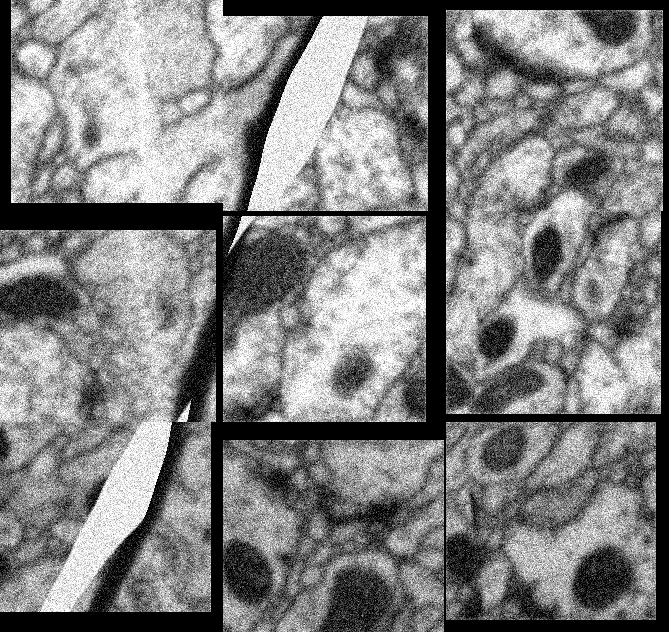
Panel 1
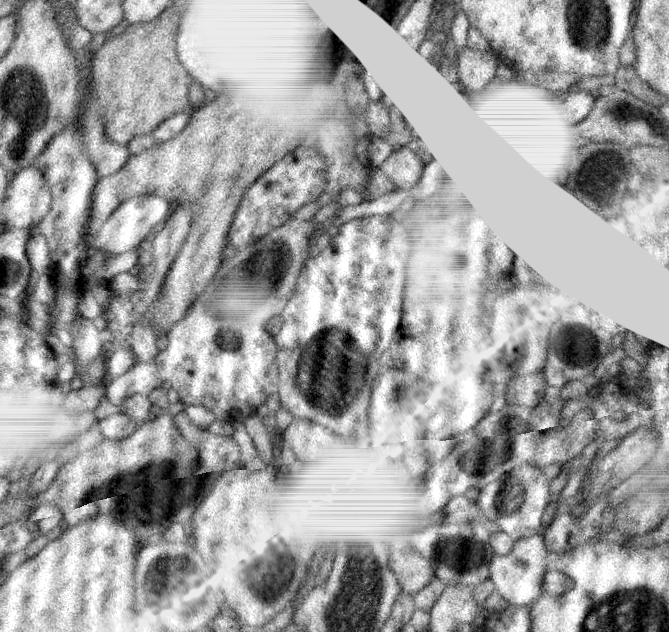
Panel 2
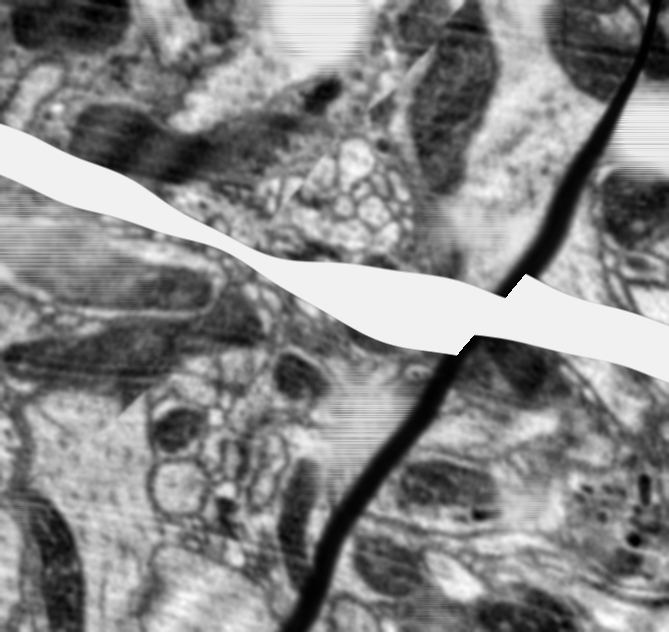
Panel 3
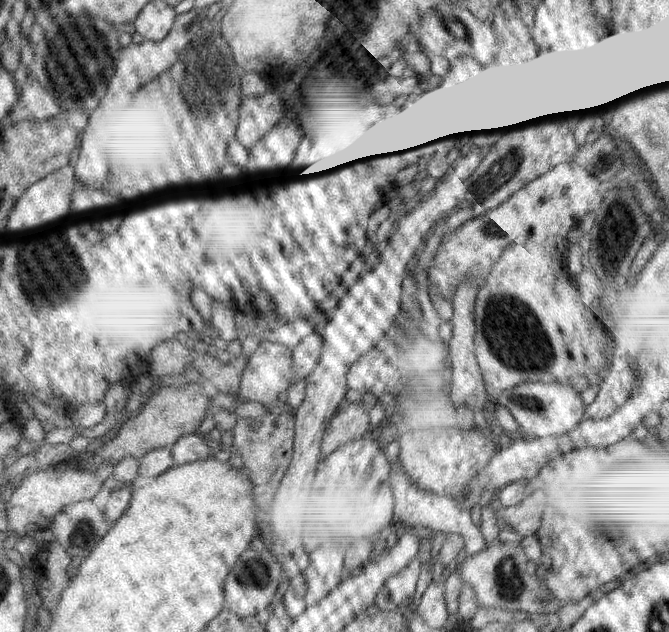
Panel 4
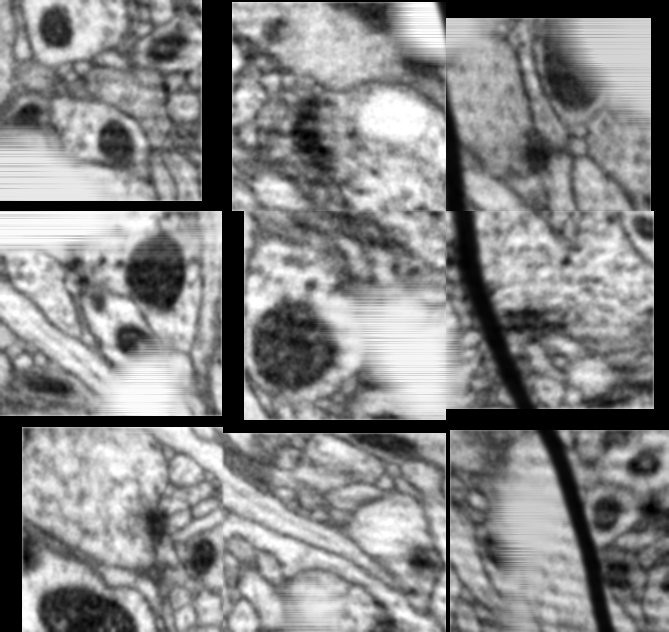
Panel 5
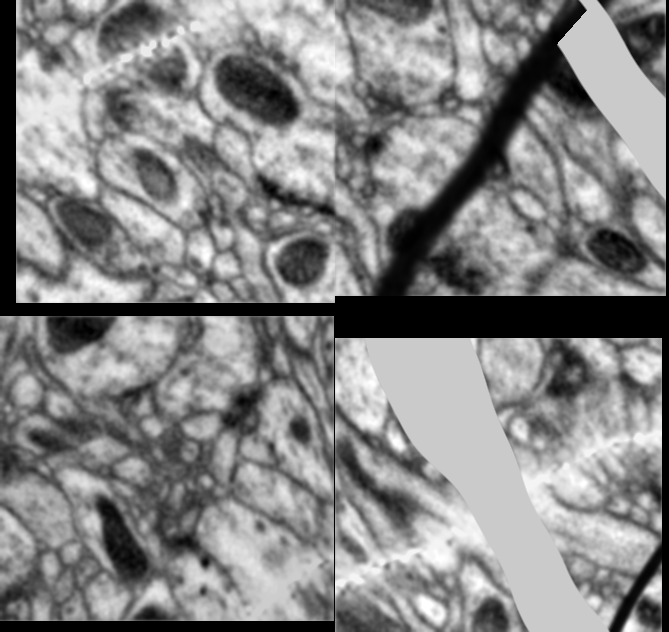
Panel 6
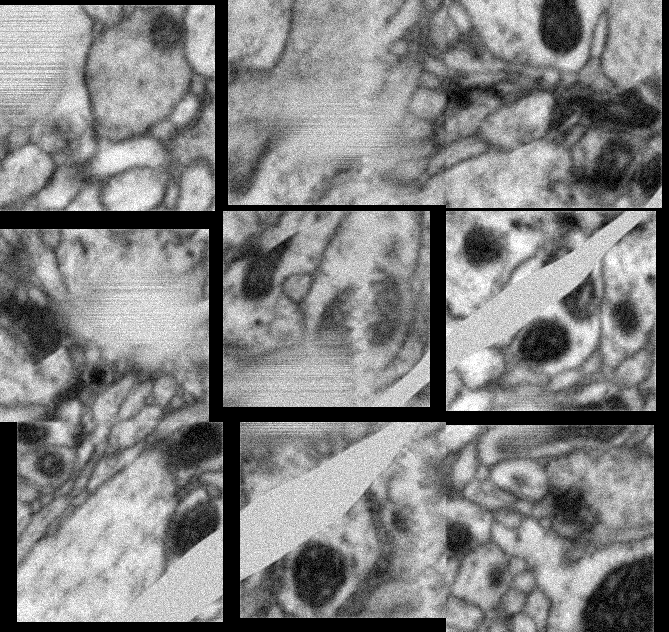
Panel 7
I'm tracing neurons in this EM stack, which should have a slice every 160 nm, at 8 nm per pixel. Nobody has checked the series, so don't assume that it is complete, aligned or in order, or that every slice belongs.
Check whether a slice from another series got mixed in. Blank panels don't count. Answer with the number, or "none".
3

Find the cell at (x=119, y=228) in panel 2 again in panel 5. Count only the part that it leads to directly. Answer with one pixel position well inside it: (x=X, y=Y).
(x=503, y=209)

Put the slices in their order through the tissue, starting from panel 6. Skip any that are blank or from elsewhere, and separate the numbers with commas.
6, 1, 2, 7, 5, 4

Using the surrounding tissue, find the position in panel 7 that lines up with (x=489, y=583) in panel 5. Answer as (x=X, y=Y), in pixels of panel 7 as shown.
(x=251, y=590)

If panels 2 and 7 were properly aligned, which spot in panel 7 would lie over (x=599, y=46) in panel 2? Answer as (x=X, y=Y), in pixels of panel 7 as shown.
(x=570, y=35)

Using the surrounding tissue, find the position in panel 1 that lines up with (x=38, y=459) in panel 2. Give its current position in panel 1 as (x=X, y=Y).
(x=58, y=455)

